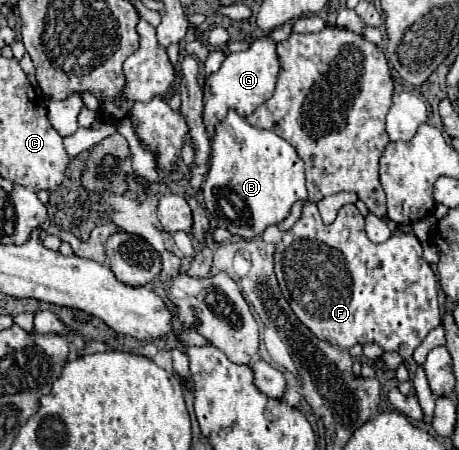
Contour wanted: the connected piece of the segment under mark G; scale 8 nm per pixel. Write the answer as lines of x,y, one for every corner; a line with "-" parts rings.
263,36
251,44
249,50
229,54
221,68
203,82
203,124
209,134
213,134
215,126
225,120
229,106
239,116
249,116
257,106
267,102
273,96
275,82
279,74
279,58
277,58
277,42
269,36

